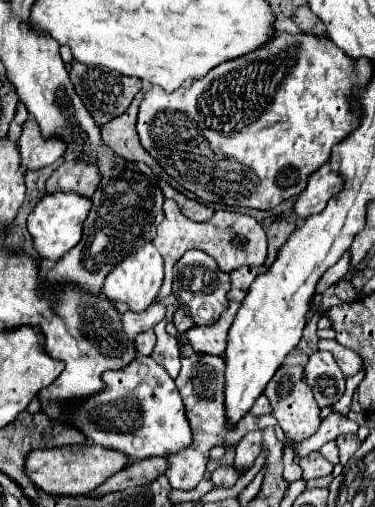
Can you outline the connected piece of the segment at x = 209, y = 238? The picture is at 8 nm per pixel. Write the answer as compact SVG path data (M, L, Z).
M164 200L162 204L164 210L164 220L158 224L156 228L156 236L154 236L154 246L158 248L158 252L164 258L164 268L166 268L166 276L164 276L164 284L160 288L158 298L166 298L168 294L172 294L172 268L174 264L184 256L184 252L188 250L202 250L208 256L212 256L222 272L232 272L240 266L262 266L266 260L266 234L262 230L262 226L248 214L240 214L240 212L228 212L228 210L218 210L214 212L214 216L208 222L192 222L188 220L178 204L174 200Z

